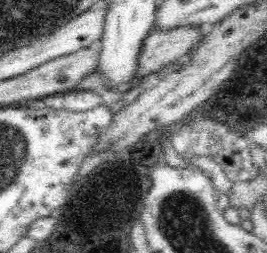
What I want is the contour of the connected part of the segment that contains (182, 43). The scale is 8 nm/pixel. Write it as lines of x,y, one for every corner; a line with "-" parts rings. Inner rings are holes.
199,27
177,28
169,31
153,31
141,45
139,62
133,77
141,78
153,73
170,71
178,67
193,46
202,40

